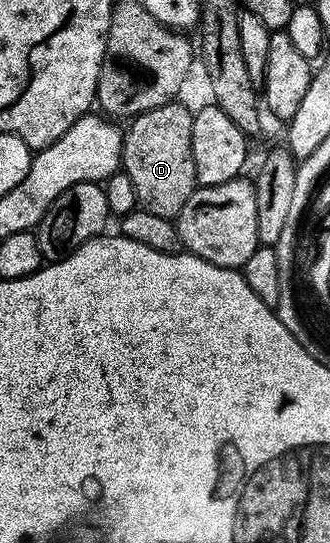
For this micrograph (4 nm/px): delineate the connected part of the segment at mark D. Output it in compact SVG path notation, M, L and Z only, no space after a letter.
M178 100L166 102L143 114L136 114L130 119L131 127L126 127L123 135L123 156L121 170L133 180L133 192L137 192L137 203L142 209L153 212L153 216L165 216L178 219L185 200L193 196L197 189L195 165L193 164L193 114Z

